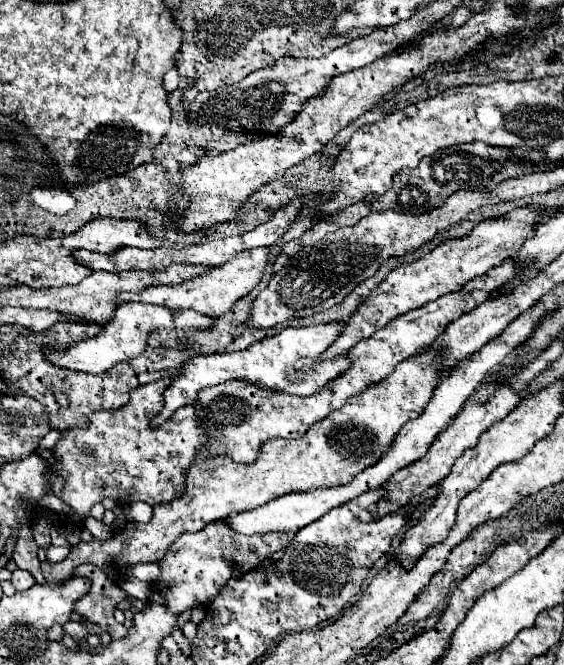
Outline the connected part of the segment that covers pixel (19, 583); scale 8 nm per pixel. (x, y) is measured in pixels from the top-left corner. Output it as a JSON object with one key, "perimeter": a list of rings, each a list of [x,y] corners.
{"perimeter":[[[15,570],[11,582],[13,582],[15,590],[27,590],[27,588],[31,588],[35,584],[35,578],[27,570]]]}

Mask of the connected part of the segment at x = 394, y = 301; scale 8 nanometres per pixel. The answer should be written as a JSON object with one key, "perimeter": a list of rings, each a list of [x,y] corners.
{"perimeter":[[[513,210],[513,214],[507,214],[505,218],[483,220],[475,224],[469,236],[463,236],[457,240],[445,240],[439,246],[435,246],[429,254],[409,264],[399,262],[387,274],[387,278],[377,288],[373,288],[365,300],[361,300],[361,304],[355,308],[351,318],[345,322],[339,338],[331,344],[329,350],[325,350],[323,358],[335,358],[339,354],[345,354],[353,344],[357,344],[361,338],[369,338],[375,330],[383,328],[389,320],[409,310],[421,308],[443,294],[457,292],[469,280],[499,266],[503,260],[513,256],[517,248],[521,248],[521,244],[525,242],[525,236],[529,236],[529,224],[533,224],[533,220],[541,216],[541,212],[547,212],[547,210]]]}

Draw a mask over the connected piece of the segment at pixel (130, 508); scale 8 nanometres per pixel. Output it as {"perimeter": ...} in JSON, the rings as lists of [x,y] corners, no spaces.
{"perimeter":[[[133,502],[125,507],[125,515],[129,521],[147,522],[147,518],[151,518],[153,508],[147,506],[145,502]]]}

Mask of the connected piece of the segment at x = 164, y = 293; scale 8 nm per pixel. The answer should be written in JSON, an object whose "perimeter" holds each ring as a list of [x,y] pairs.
{"perimeter":[[[253,248],[253,250],[245,250],[235,254],[229,262],[211,268],[209,272],[193,278],[193,280],[183,280],[175,286],[149,286],[137,294],[133,292],[119,292],[117,294],[117,302],[143,302],[143,304],[155,304],[155,306],[165,306],[171,310],[185,310],[185,308],[193,308],[199,314],[207,314],[207,316],[219,316],[223,312],[227,312],[239,298],[247,296],[261,280],[263,272],[265,272],[265,264],[267,264],[267,256],[269,256],[269,248]]]}

